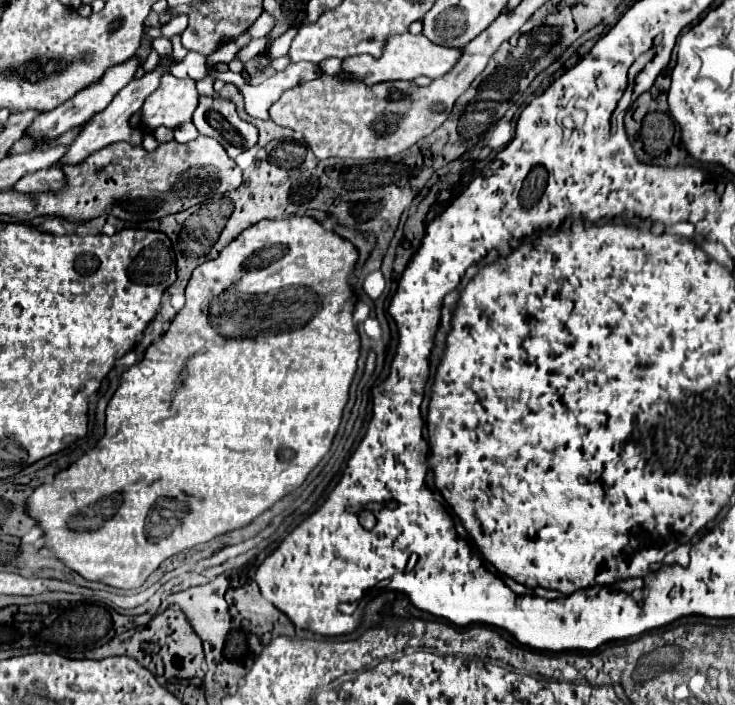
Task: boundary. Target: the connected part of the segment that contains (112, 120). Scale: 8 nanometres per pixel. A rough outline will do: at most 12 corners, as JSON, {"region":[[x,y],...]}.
{"region":[[169,57],[133,79],[55,163],[63,169],[117,143],[143,145],[129,117],[171,71]]}

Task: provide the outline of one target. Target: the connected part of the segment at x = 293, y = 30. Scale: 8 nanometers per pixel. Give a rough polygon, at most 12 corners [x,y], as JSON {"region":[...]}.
{"region":[[302,23],[291,26],[273,41],[271,57],[287,55]]}

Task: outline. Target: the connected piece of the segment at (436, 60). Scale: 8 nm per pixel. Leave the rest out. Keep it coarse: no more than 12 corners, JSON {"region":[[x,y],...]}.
{"region":[[391,35],[379,59],[345,59],[343,73],[367,85],[419,75],[439,79],[459,49],[425,35]]}

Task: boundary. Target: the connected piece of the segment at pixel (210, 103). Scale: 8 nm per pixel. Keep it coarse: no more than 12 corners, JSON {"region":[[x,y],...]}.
{"region":[[201,97],[193,123],[231,157],[257,143],[235,103]]}

